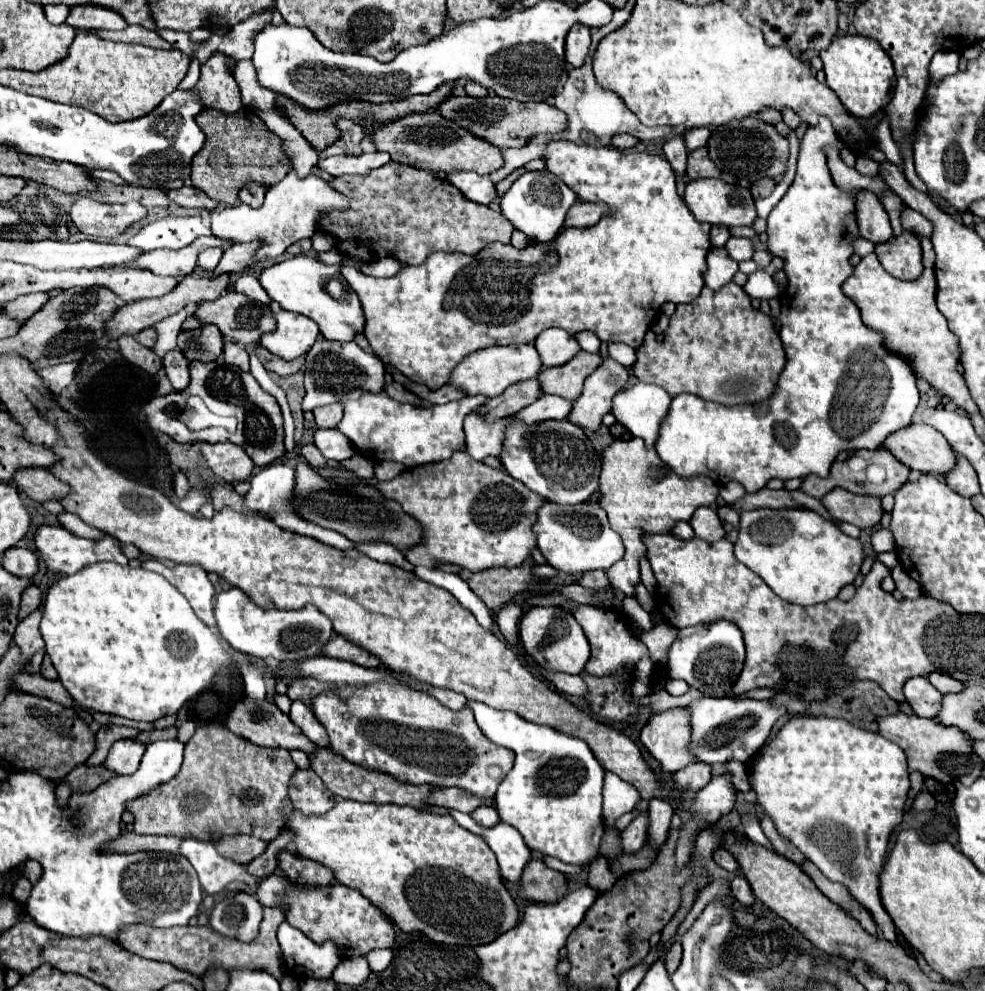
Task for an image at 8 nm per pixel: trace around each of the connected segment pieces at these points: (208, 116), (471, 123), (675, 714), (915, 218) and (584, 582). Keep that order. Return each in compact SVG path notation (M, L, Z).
M202 109L196 117L196 123L206 133L206 145L194 157L190 177L192 185L204 191L216 203L232 207L238 199L240 189L248 185L248 181L272 187L290 171L288 159L282 153L282 141L272 131L268 131L264 121L252 109L242 109L234 115L224 115L214 109Z
M488 95L484 99L476 97L450 97L438 107L440 115L446 119L456 121L460 127L468 129L476 137L486 139L488 143L508 149L508 147L524 147L528 139L536 135L554 135L566 129L566 113L560 109L554 109L554 105L548 105L544 101L540 103L522 103L516 99L502 99L498 95Z
M674 707L662 713L656 713L648 719L646 727L640 733L640 741L660 763L662 773L670 775L686 765L696 763L696 757L688 753L690 741L690 725L688 725L688 709Z
M904 205L902 211L900 211L900 219L902 219L902 227L904 227L906 231L912 229L912 231L918 231L920 235L924 235L924 237L931 238L932 223L930 223L922 213L916 213L914 209L908 209L908 207Z
M588 571L578 579L578 583L588 589L608 589L610 587L606 571Z

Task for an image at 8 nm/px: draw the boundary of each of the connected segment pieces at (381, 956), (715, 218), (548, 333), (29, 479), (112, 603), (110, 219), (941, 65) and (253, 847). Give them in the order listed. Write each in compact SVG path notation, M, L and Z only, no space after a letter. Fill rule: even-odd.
M386 949L372 951L372 953L366 955L366 961L368 961L372 973L382 973L390 965L390 961L392 961L392 951L390 949L388 951Z
M696 179L686 185L686 195L684 201L688 209L694 213L698 221L706 221L710 225L752 225L756 219L756 207L754 199L748 189L738 187L738 185L728 185L720 179Z
M552 327L538 335L536 349L542 357L544 367L558 367L568 363L572 357L576 357L580 351L580 345L574 339L574 335Z
M28 467L28 469L18 469L14 473L14 481L18 489L22 489L30 499L34 501L50 501L50 499L60 499L64 497L70 487L58 481L50 471L38 469L38 467Z
M104 561L88 565L70 577L60 577L48 589L40 625L46 653L72 699L90 711L134 721L154 723L164 715L178 713L188 699L210 687L214 675L236 667L234 657L220 645L208 625L196 617L186 597L162 575L142 567Z
M76 195L76 201L70 209L74 225L92 237L122 235L132 223L142 221L146 215L146 207L136 201L130 201L126 205L108 205L84 195Z
M936 53L930 63L930 79L940 81L958 71L960 53Z
M242 833L242 835L232 835L232 837L222 837L216 843L216 849L228 859L248 865L252 859L256 859L258 855L262 855L266 851L266 845L268 845L266 841L260 841L254 835Z

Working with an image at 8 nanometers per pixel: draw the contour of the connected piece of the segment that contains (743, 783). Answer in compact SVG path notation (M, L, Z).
M728 761L724 767L726 767L726 773L732 773L732 785L736 785L738 791L750 791L744 763L740 763L740 761Z

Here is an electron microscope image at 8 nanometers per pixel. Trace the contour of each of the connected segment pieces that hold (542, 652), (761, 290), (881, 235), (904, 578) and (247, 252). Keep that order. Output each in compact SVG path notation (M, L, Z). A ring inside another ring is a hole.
M532 607L520 619L520 641L524 649L548 671L580 673L590 657L588 639L570 611L562 607Z
M756 271L748 277L748 283L744 285L744 291L754 299L776 299L780 295L778 283L764 271Z
M860 191L858 195L858 227L860 227L860 235L868 241L872 241L874 245L884 243L892 237L892 227L890 227L890 219L888 213L884 211L882 203L878 201L878 197L870 191Z
M896 565L896 567L892 569L892 577L894 577L894 581L896 581L896 589L898 589L906 599L916 599L916 597L922 595L920 585L918 585L912 577L908 577L900 565Z
M258 243L230 245L224 251L224 255L222 255L220 263L216 265L216 269L212 269L212 271L200 271L200 275L202 277L216 277L216 275L222 275L222 273L232 273L232 271L240 273L240 271L244 271L250 265L250 259L254 257L254 253L256 253L258 247L260 247Z

